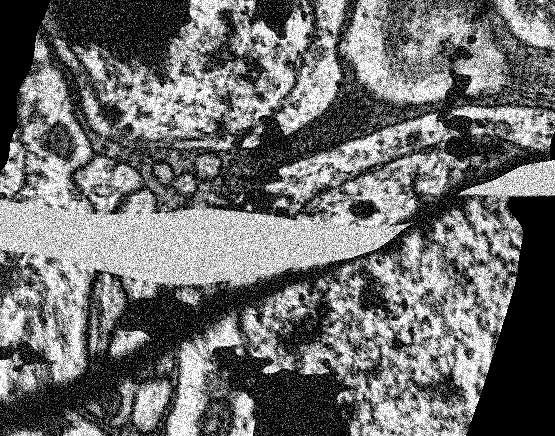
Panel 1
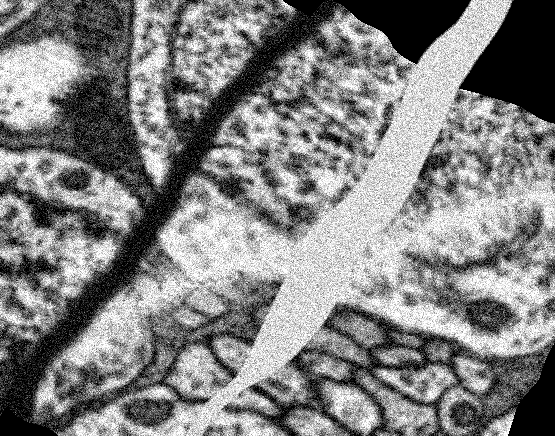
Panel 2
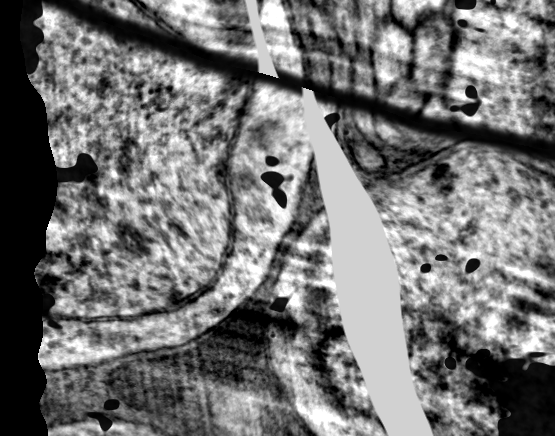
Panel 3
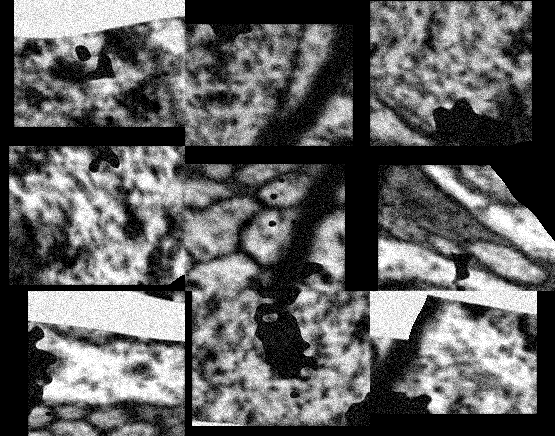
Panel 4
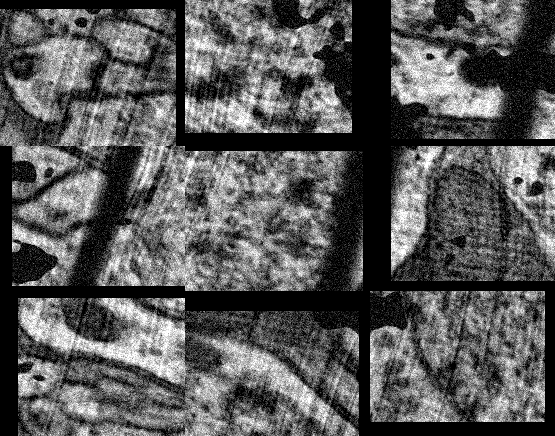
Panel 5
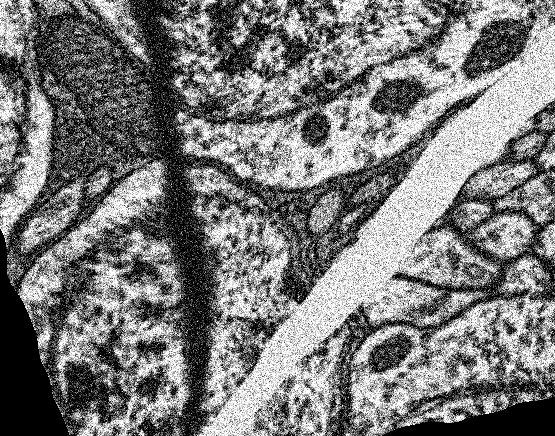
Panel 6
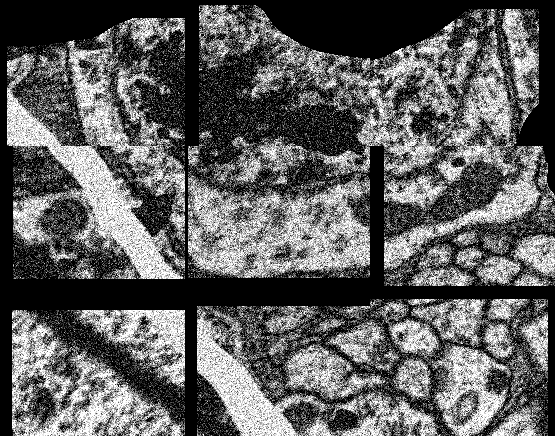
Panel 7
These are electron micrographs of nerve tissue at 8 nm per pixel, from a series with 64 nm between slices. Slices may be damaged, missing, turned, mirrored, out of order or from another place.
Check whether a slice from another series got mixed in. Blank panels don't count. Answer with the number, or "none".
none

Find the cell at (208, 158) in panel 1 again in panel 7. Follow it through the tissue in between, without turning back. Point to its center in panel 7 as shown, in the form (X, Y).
(294, 315)

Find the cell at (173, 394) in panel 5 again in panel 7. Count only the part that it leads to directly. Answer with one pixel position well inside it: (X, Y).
(441, 256)

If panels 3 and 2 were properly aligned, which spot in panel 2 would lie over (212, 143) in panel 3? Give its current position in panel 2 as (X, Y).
(229, 166)

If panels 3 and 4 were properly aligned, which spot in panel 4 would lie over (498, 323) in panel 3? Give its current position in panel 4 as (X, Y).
(513, 24)

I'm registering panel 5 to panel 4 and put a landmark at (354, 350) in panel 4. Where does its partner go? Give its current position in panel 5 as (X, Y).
(268, 248)

